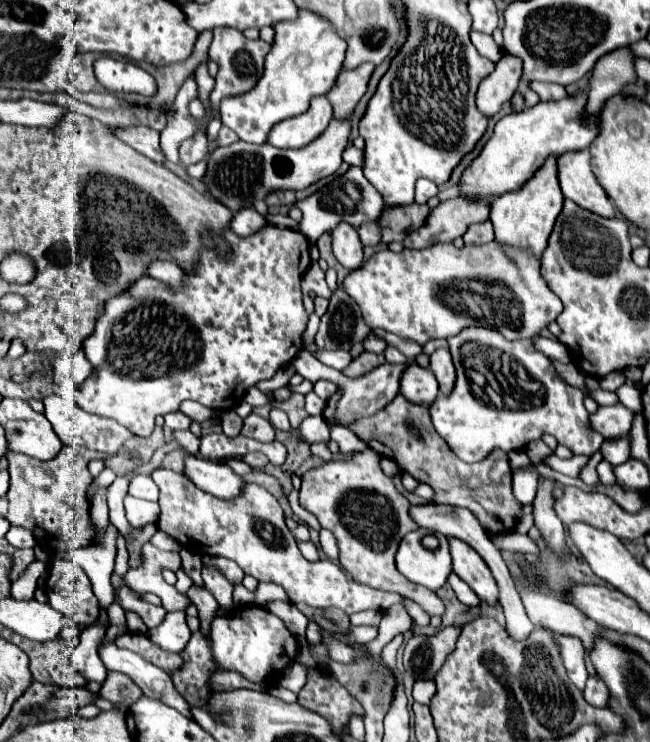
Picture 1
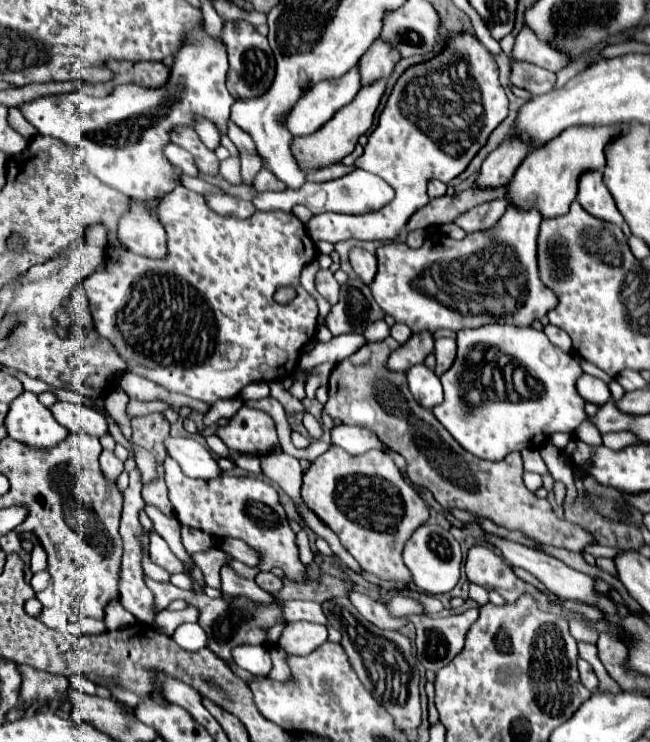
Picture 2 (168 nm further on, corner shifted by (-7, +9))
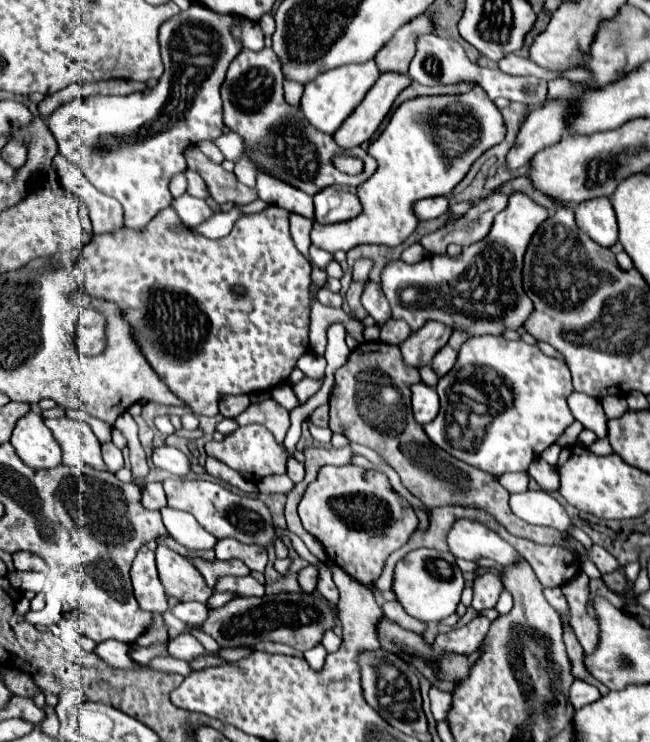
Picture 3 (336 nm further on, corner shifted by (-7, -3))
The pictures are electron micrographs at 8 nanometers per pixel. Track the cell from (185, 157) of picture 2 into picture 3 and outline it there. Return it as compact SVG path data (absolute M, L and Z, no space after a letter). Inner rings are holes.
M187 170L187 180L189 180L189 188L187 188L187 194L195 196L195 198L209 198L209 192L207 192L207 186L203 182L203 178L199 178L197 172L193 170Z

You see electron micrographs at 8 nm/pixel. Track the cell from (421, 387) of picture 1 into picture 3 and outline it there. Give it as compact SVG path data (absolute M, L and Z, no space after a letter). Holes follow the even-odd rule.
M413 384L411 386L413 392L413 416L415 420L423 426L427 422L431 422L437 412L439 412L439 396L435 392L435 388L427 386L427 384Z

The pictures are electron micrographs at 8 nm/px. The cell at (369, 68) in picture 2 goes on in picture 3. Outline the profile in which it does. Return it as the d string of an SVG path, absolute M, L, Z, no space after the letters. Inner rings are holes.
M421 14L415 20L401 26L395 36L377 52L375 62L381 72L407 72L411 56L415 56L415 40L425 36L427 32L435 32L435 26L429 16Z

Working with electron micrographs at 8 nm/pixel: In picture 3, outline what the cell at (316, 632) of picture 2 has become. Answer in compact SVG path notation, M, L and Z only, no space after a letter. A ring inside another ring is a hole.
M321 644L305 652L305 660L307 660L307 662L309 662L309 664L315 668L315 670L319 670L319 668L323 666L323 662L325 662L325 656L327 656L327 652L325 652L325 648L323 648Z

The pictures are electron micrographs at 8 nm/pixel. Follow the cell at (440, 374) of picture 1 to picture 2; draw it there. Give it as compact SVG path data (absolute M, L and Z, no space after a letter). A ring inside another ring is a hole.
M439 338L435 342L435 356L437 356L435 374L441 376L455 362L455 356L457 356L457 344L455 344L455 340L453 338Z

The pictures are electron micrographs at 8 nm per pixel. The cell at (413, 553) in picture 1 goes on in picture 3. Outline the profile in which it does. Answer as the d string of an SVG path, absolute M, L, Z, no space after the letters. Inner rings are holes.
M419 548L409 552L403 560L397 562L395 572L393 572L393 592L397 596L397 602L403 606L403 610L421 622L441 622L449 614L457 610L457 604L461 600L463 592L463 574L455 564L455 558L449 552L439 552L439 550L427 550ZM441 562L447 562L449 566L449 578L439 580L431 572L437 570Z

